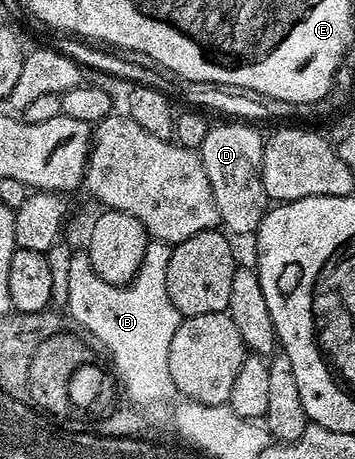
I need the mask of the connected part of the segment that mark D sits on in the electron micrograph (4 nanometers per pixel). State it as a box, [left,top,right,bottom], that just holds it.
[200,120,268,235]

